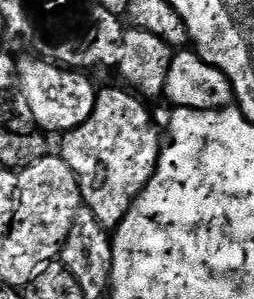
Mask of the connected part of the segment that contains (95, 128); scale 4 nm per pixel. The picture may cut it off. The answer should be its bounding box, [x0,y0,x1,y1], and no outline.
[58,86,162,232]

